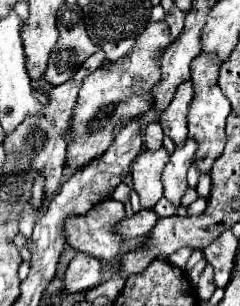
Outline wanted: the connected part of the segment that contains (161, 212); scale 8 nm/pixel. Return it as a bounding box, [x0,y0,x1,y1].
[153,197,187,218]

